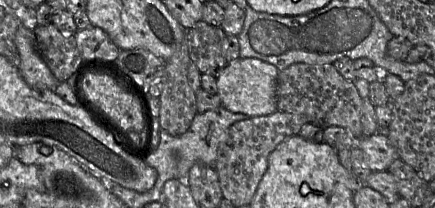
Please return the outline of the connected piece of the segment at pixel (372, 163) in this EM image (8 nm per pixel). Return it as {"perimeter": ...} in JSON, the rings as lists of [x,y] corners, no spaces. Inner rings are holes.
{"perimeter":[[[375,133],[369,137],[356,139],[356,145],[363,151],[365,161],[371,171],[386,171],[399,158],[387,136]]]}

